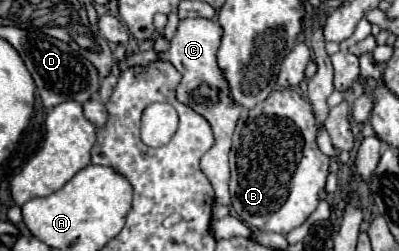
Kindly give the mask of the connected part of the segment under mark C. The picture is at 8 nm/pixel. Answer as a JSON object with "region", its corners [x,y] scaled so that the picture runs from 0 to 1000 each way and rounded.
{"region":[[[489,68],[489,76],[454,76],[449,84],[449,108],[444,108],[444,131],[439,147],[429,155],[429,187],[424,203],[414,203],[409,219],[393,219],[388,203],[363,203],[363,211],[333,211],[323,219],[308,251],[288,259],[278,299],[263,307],[253,323],[253,347],[248,347],[248,386],[258,410],[268,410],[293,315],[298,315],[298,291],[313,275],[313,259],[333,267],[333,259],[368,259],[378,243],[424,243],[444,267],[444,283],[459,299],[449,347],[444,347],[444,394],[464,418],[474,418],[479,434],[489,434],[494,450],[504,450],[534,506],[534,530],[539,530],[539,578],[509,618],[504,633],[504,681],[519,697],[519,713],[529,721],[534,737],[534,761],[539,761],[539,809],[544,817],[574,817],[574,641],[569,641],[569,618],[574,618],[574,594],[579,594],[579,546],[584,546],[584,514],[589,514],[589,490],[609,442],[609,426],[589,418],[584,394],[574,386],[574,347],[559,315],[559,291],[544,259],[544,195],[549,195],[549,171],[554,171],[554,100],[544,84],[529,84],[529,76],[504,76],[504,68]]]}

